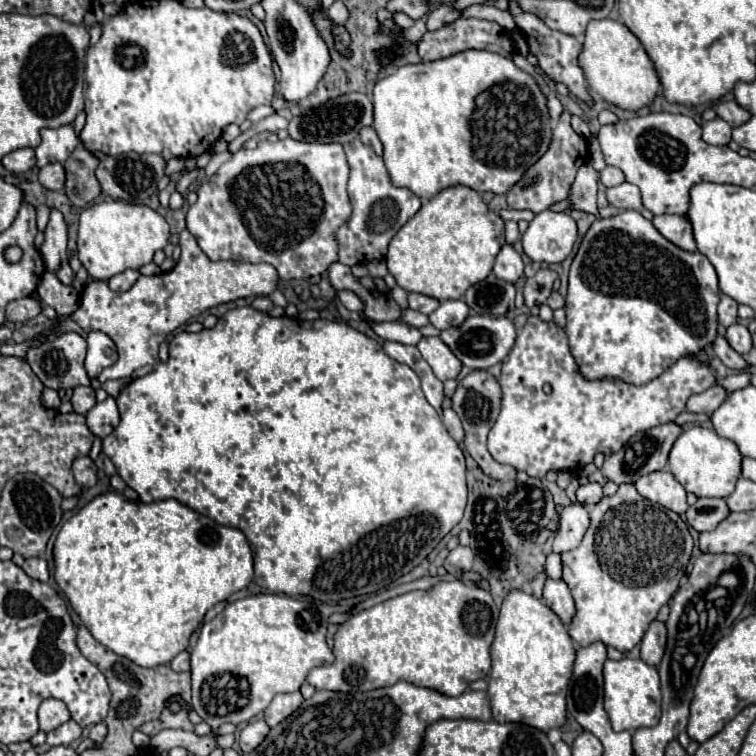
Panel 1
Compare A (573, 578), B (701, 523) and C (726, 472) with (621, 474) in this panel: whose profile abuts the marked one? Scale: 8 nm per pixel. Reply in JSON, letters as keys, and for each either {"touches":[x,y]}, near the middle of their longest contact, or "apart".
{"A":{"touches":[626,482]},"B":"apart","C":{"touches":[670,449]}}

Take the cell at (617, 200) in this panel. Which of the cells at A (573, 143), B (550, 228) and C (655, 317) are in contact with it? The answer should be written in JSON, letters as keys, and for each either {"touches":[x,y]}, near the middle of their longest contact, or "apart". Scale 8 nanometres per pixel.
{"A":"apart","B":"apart","C":{"touches":[631,209]}}

